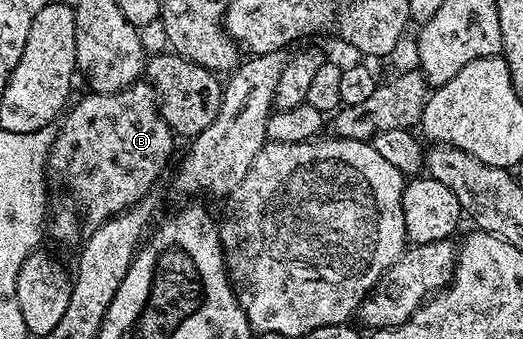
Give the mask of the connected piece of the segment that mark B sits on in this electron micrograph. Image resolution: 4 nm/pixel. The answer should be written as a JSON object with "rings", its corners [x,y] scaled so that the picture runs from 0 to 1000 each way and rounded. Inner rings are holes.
{"rings":[[[262,242],[229,271],[166,280],[120,333],[92,448],[90,504],[122,540],[147,602],[159,670],[174,678],[256,608],[296,558],[291,552],[298,528],[329,460],[333,392],[306,345],[298,271],[281,242]]]}

